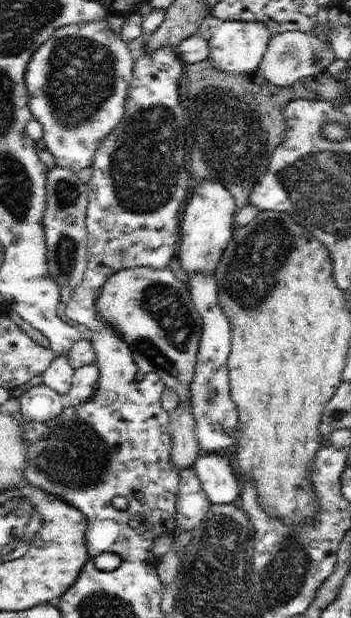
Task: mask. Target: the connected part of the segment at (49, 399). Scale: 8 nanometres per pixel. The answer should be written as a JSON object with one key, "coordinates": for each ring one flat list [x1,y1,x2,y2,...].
{"coordinates":[[43,383,29,388,19,401,22,419,26,421,45,423,63,412,61,395]]}

